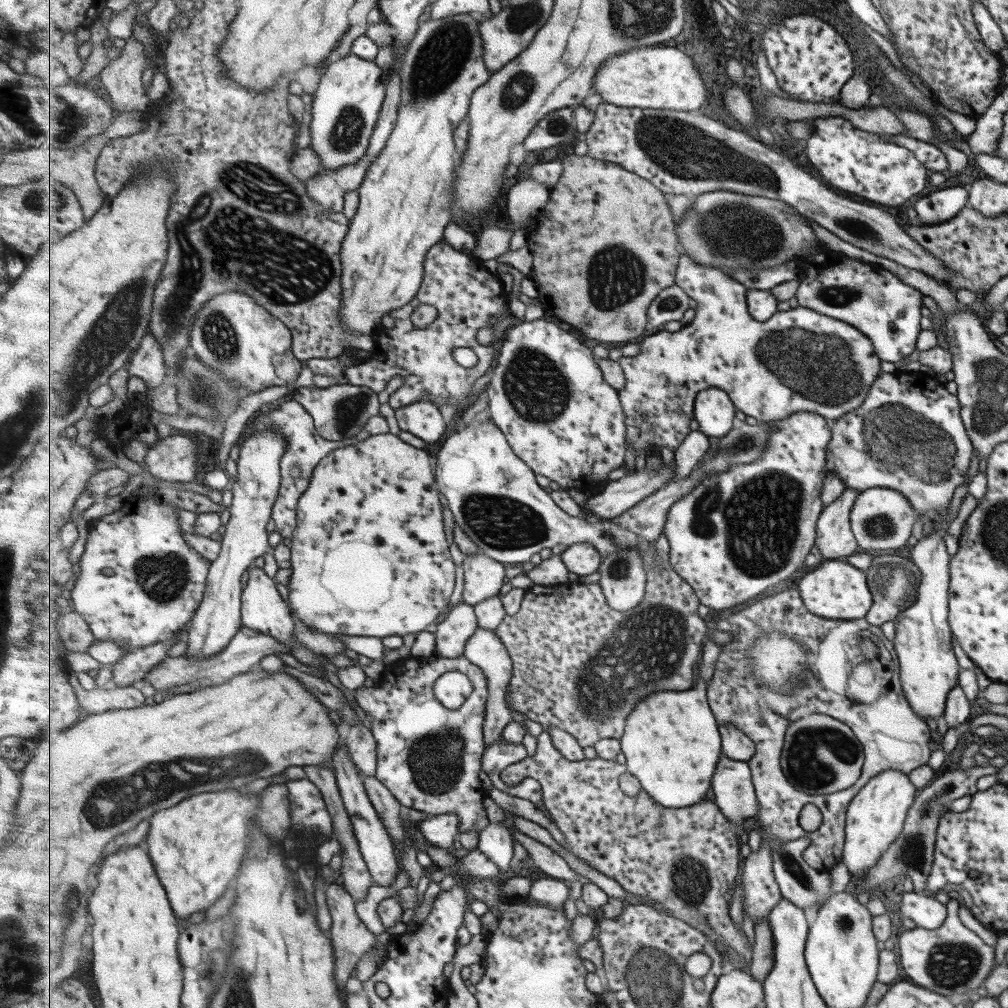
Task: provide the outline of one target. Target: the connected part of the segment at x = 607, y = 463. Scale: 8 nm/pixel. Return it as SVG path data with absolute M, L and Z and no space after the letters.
M533 320L531 322L519 322L515 327L511 327L505 338L501 340L501 350L498 357L498 364L493 370L493 376L487 386L489 408L491 409L491 418L499 425L499 428L505 433L509 444L514 448L515 454L521 457L537 474L541 474L553 482L558 483L561 489L568 490L576 487L587 489L588 485L594 482L607 480L609 474L625 464L626 449L626 412L623 410L622 400L619 391L607 382L602 368L599 366L597 358L591 347L587 347L583 341L575 338L569 332L560 328L558 324L548 323L545 320Z

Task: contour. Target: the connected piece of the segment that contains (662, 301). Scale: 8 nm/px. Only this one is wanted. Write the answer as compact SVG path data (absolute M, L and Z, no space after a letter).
M676 282L661 291L650 306L647 330L663 328L667 322L681 321L685 312L691 308L691 296Z

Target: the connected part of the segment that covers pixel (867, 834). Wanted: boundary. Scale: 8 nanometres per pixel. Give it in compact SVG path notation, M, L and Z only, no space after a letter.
M883 770L872 776L858 790L858 795L850 801L846 808L846 838L843 839L843 864L849 876L861 878L867 868L875 866L887 846L901 832L907 809L914 800L917 791L909 782L907 774L899 770Z

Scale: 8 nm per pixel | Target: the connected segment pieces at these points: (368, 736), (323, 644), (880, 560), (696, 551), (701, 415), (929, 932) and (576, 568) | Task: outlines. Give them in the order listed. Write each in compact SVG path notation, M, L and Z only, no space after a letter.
M361 722L350 728L344 744L347 744L353 762L367 775L376 776L378 744L368 723Z
M298 622L297 629L295 629L295 642L307 646L309 651L321 656L343 655L345 650L348 649L347 643L343 639L339 639L337 635L313 631L301 622Z
M877 556L865 572L865 584L869 585L872 603L864 616L869 624L879 627L883 622L892 621L898 612L913 604L920 580L919 569L907 558L901 556Z
M795 412L782 420L769 421L773 434L765 454L753 464L735 464L727 472L703 480L691 494L675 502L664 534L670 543L671 563L694 589L701 603L713 610L733 608L763 595L767 588L793 576L805 566L807 552L816 540L817 516L822 514L819 500L825 482L825 460L831 430L826 419L815 412Z
M711 387L697 395L695 419L701 424L701 432L708 437L721 438L733 430L735 404L731 396L721 388Z
M950 898L946 904L945 920L934 929L914 927L907 929L898 936L897 950L899 950L899 966L905 976L915 985L936 992L940 996L958 995L965 997L971 991L982 988L985 977L994 967L993 947L985 944L975 933L967 929L957 918L958 903L955 898Z
M575 544L562 554L569 571L578 576L589 576L600 570L604 557L593 544Z

